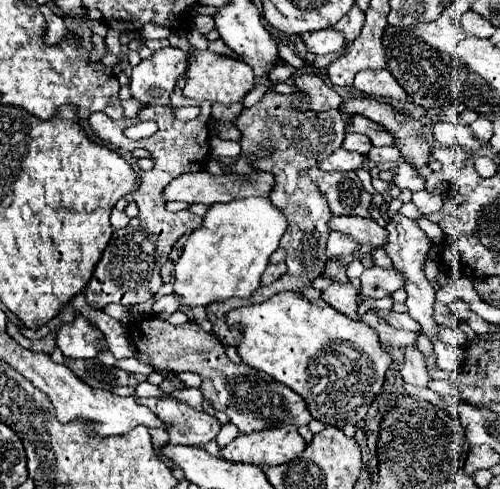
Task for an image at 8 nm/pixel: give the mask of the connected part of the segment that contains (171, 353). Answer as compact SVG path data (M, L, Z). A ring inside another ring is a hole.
M145 317L133 323L131 339L137 351L149 355L149 363L155 369L165 369L173 373L193 371L201 375L201 393L213 403L213 407L227 413L231 423L239 427L241 433L253 433L259 429L269 429L273 425L307 425L311 413L305 401L289 387L271 379L269 375L251 369L249 365L235 365L225 355L225 347L215 341L215 337L203 331L195 321L183 325L171 325L159 317Z

